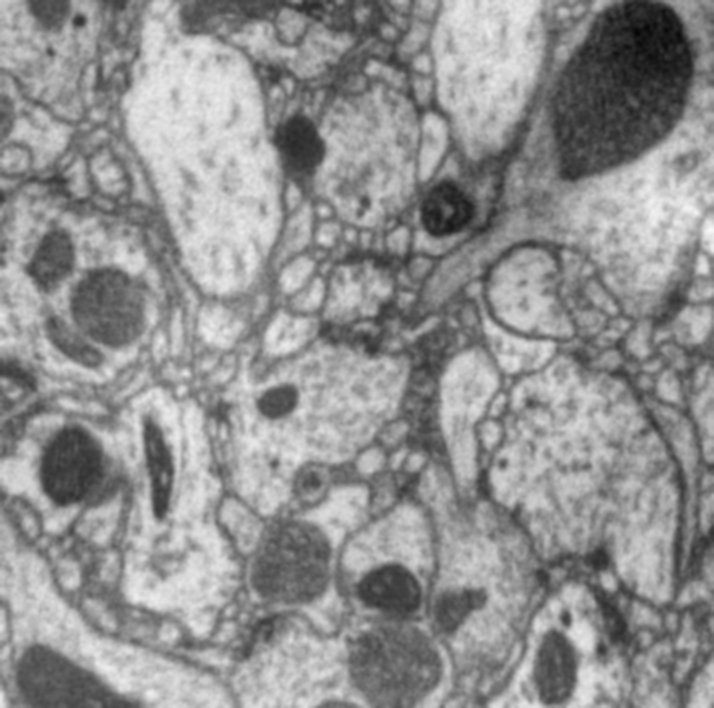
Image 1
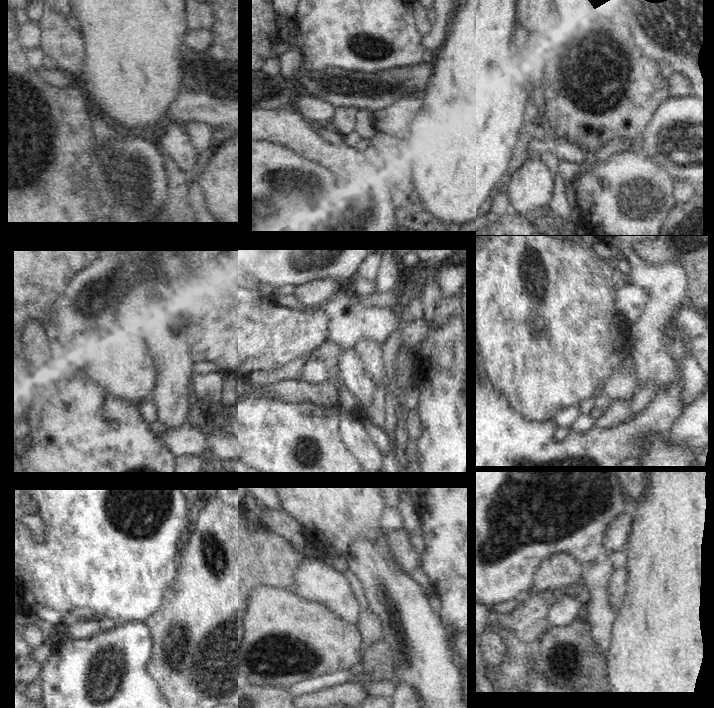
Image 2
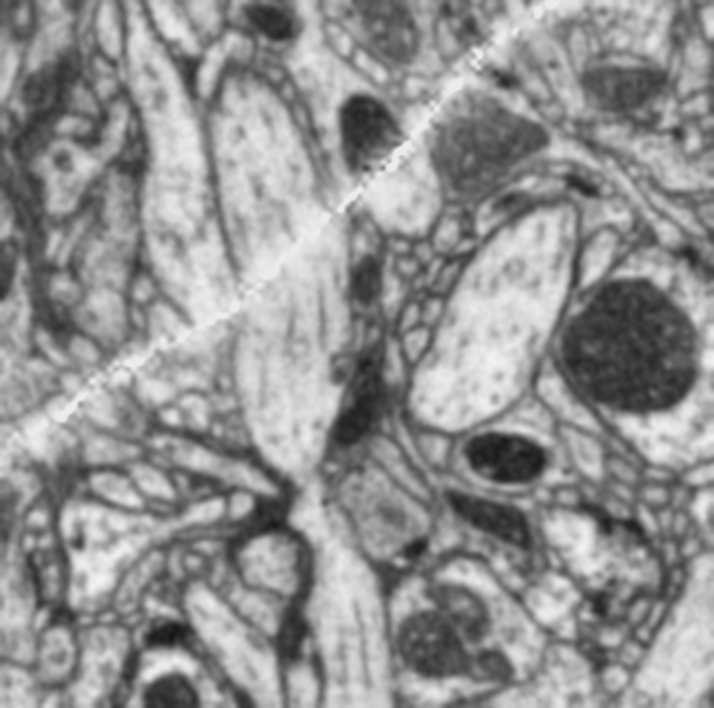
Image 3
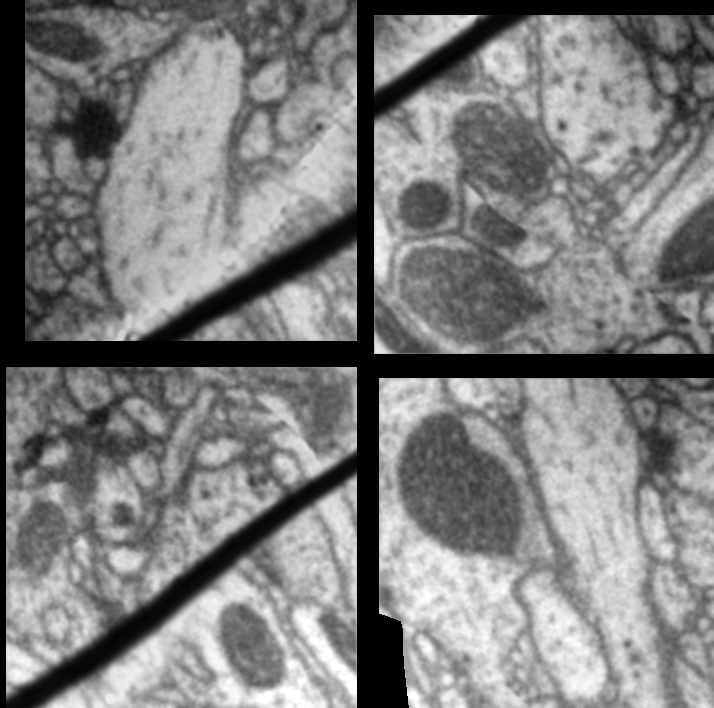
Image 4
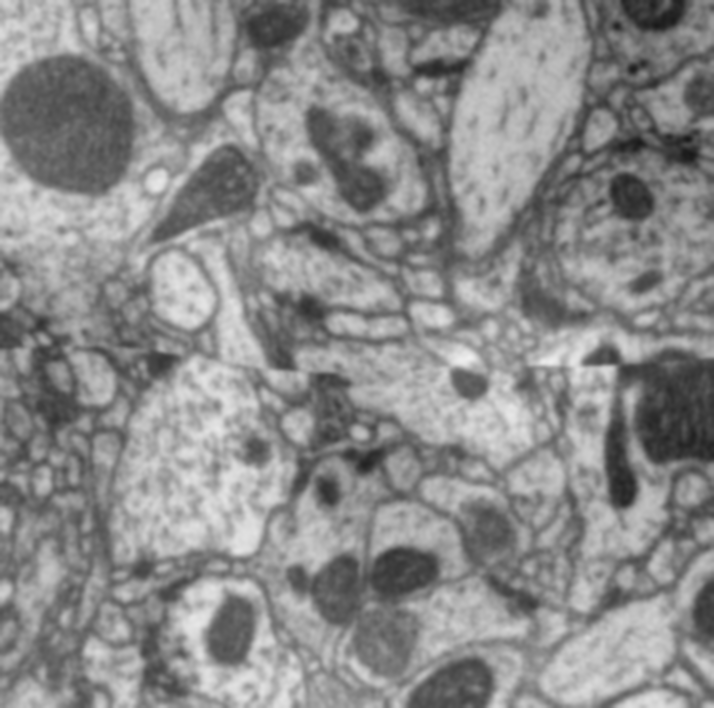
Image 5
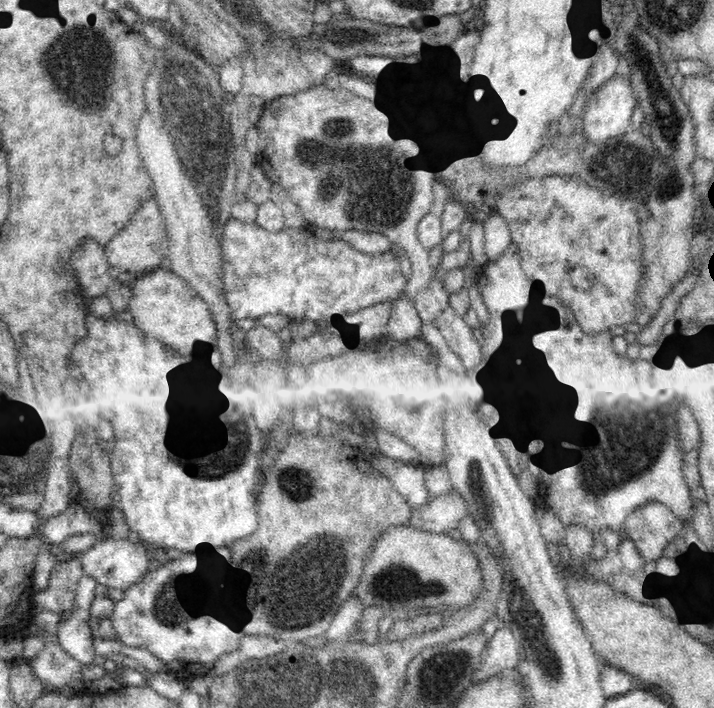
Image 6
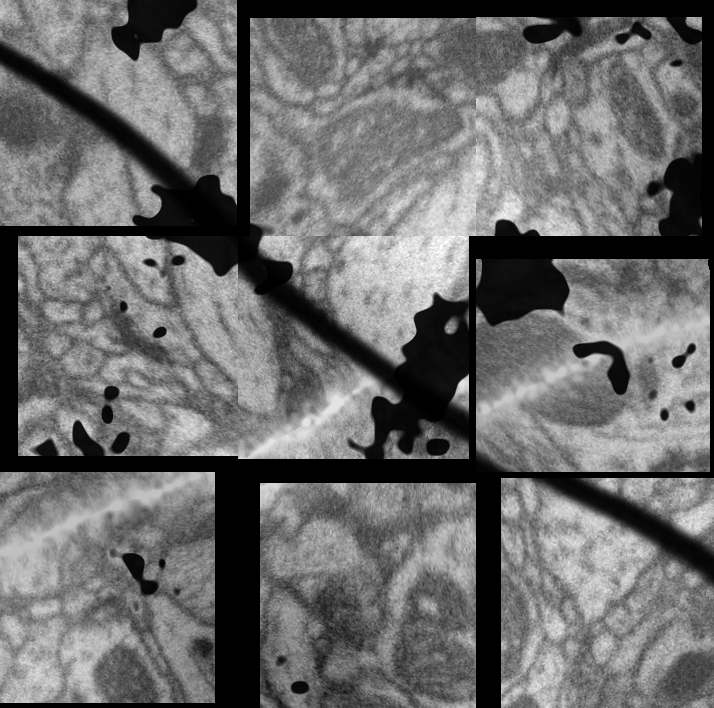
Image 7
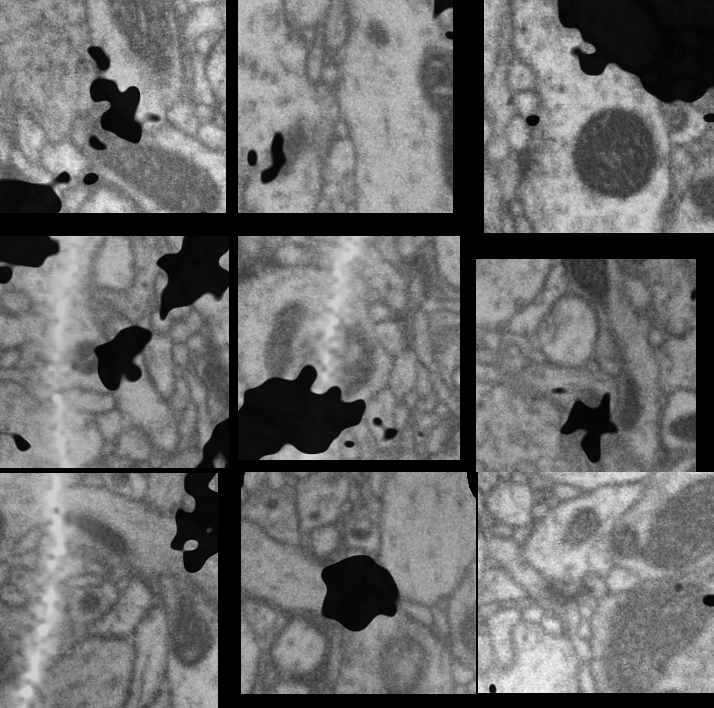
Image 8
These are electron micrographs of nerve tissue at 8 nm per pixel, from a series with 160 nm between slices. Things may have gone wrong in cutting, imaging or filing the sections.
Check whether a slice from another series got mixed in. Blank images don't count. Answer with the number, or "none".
none

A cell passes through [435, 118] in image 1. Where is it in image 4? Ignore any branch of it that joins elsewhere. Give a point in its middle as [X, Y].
[659, 538]

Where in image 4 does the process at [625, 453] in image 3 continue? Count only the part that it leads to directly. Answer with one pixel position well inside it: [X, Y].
[305, 312]

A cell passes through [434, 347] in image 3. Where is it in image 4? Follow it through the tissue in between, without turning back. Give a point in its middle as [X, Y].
[161, 213]

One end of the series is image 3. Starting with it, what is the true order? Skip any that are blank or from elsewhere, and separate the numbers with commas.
3, 7, 4, 1, 5, 2, 6, 8

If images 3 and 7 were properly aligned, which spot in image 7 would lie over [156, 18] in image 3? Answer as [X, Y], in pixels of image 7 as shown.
[20, 38]

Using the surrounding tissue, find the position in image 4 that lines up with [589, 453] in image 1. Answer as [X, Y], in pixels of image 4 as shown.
[221, 525]

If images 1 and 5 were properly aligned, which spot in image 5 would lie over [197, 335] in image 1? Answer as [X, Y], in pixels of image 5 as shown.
[521, 316]

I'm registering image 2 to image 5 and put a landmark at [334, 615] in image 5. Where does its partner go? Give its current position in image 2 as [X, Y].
[210, 689]

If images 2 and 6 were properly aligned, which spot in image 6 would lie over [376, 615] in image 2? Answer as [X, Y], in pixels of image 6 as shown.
[483, 545]

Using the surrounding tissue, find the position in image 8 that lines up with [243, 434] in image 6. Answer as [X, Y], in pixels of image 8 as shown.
[652, 154]

